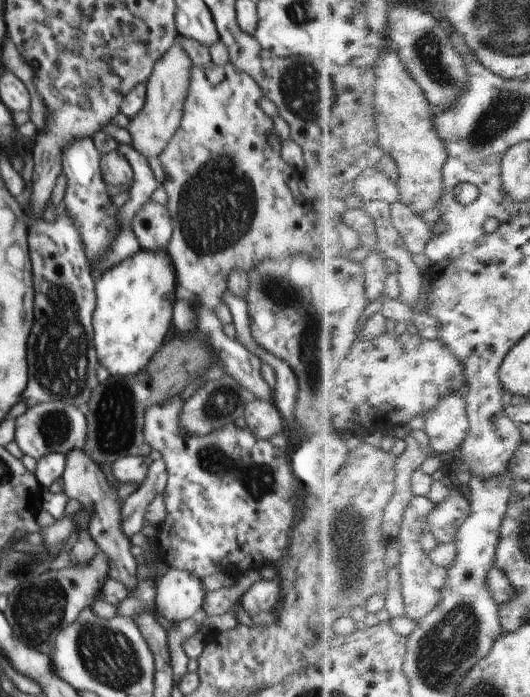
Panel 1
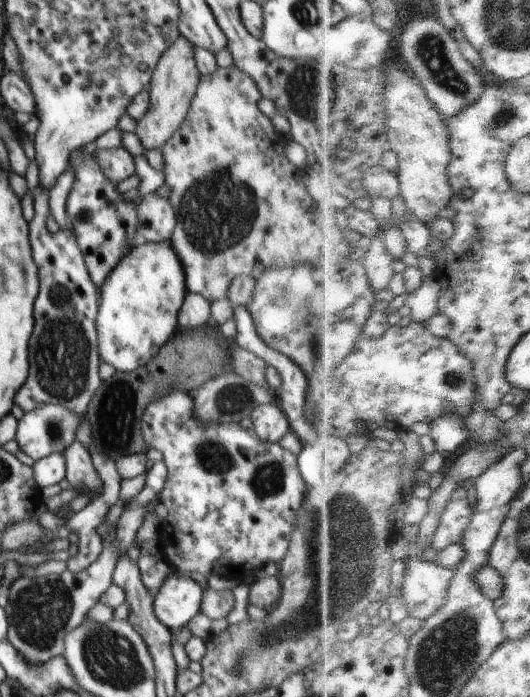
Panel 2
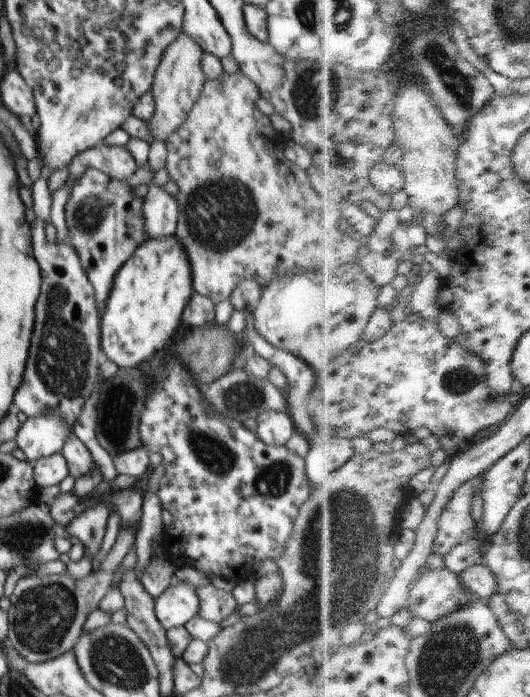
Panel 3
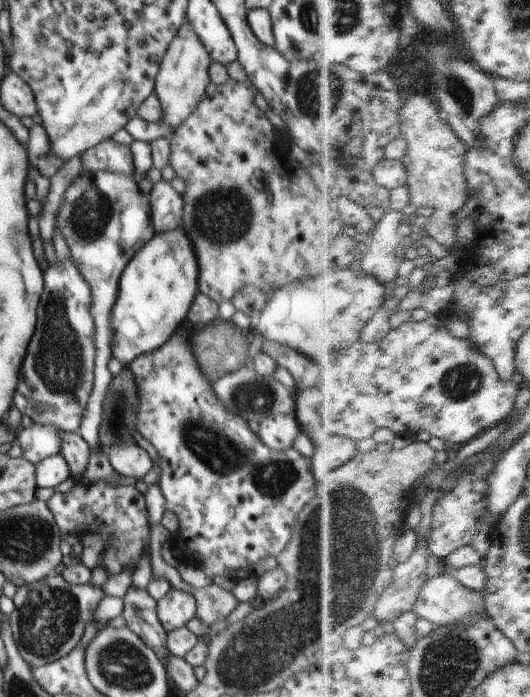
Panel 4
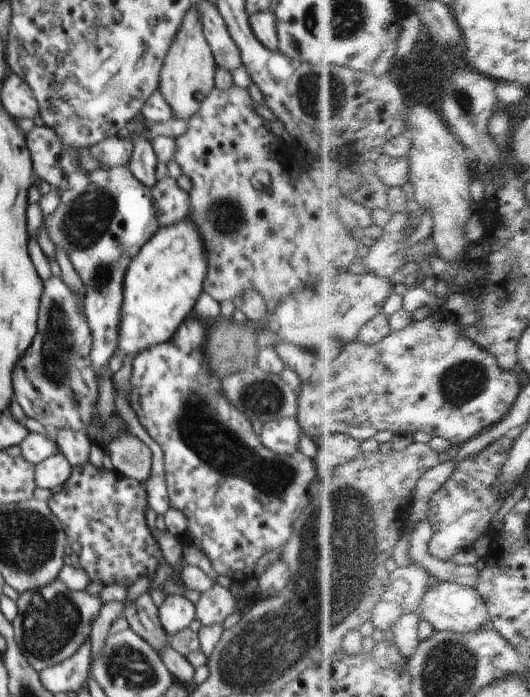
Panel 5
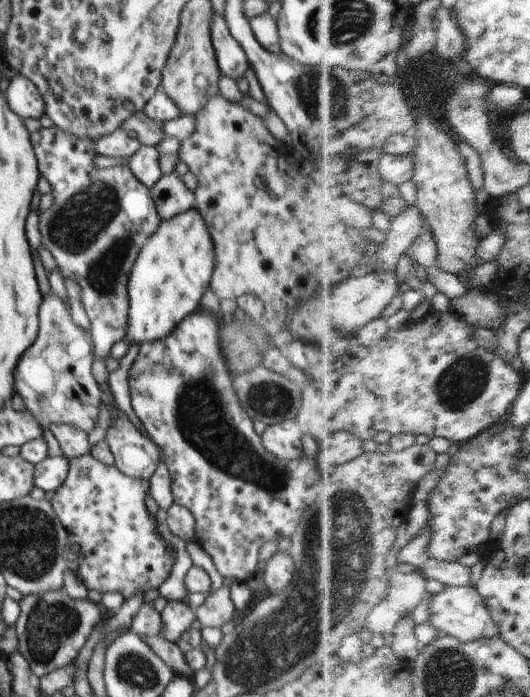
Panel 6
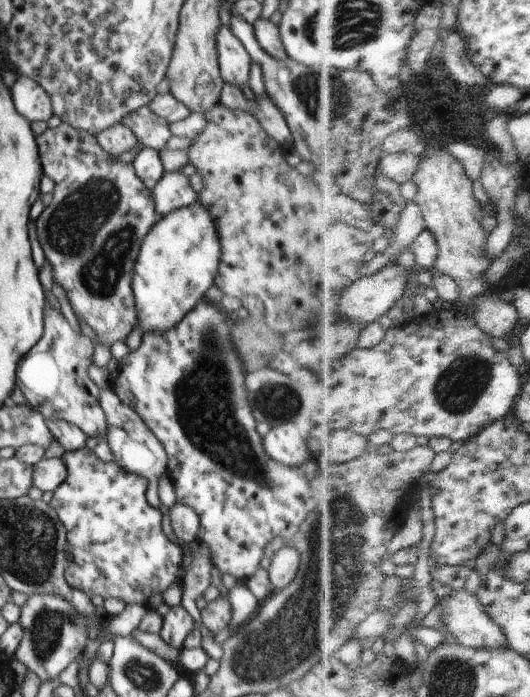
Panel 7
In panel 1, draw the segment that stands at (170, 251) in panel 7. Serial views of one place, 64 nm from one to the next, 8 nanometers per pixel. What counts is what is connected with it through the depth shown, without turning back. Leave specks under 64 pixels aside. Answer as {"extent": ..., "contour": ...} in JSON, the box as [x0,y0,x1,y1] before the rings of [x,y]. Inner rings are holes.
{"extent":[91,248,177,376],"contour":[[[164,248],[156,253],[140,249],[130,259],[102,272],[101,278],[95,282],[96,301],[91,319],[93,344],[97,362],[108,370],[111,376],[129,376],[140,372],[165,343],[164,338],[170,330],[172,306],[176,300],[174,298],[177,288],[175,281],[175,271]]]}

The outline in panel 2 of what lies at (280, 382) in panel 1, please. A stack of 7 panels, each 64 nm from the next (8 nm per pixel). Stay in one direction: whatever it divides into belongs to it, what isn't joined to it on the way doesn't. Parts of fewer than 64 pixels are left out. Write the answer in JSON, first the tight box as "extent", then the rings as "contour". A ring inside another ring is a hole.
{"extent":[232,305,317,443],"contour":[[[232,305],[234,311],[234,320],[236,320],[236,326],[238,329],[238,334],[233,340],[236,344],[240,345],[242,348],[249,350],[252,354],[258,357],[262,357],[268,366],[274,366],[279,372],[282,380],[282,384],[276,391],[276,396],[278,396],[278,406],[280,406],[282,412],[286,414],[286,420],[288,420],[288,426],[290,426],[290,431],[292,433],[298,434],[300,442],[306,443],[311,442],[313,438],[317,435],[315,426],[312,421],[308,420],[304,416],[304,406],[306,406],[306,392],[308,392],[308,380],[302,372],[302,368],[292,360],[288,358],[286,354],[280,354],[278,350],[270,348],[260,336],[258,336],[255,326],[252,320],[252,315],[249,313],[247,308],[244,306],[234,306]]]}

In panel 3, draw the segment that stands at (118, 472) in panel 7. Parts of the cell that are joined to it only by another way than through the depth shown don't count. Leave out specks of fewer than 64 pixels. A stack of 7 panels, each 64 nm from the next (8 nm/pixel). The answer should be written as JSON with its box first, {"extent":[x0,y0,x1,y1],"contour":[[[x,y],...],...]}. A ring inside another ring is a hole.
{"extent":[49,489,143,530],"contour":[[[136,489],[112,490],[88,502],[83,502],[84,497],[76,497],[71,492],[60,493],[49,506],[51,518],[65,527],[100,499],[108,499],[111,502],[111,512],[116,511],[120,515],[121,526],[137,530],[142,515],[143,497]]]}

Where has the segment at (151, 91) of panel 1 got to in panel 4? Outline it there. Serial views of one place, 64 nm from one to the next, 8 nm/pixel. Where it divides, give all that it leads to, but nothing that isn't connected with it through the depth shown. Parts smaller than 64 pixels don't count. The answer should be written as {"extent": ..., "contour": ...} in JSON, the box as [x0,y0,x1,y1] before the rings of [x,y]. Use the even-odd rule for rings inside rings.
{"extent":[153,22,211,129],"contour":[[[185,22],[163,55],[159,72],[155,77],[153,93],[156,94],[161,105],[161,122],[158,123],[163,123],[170,129],[176,129],[188,119],[188,116],[192,115],[204,97],[205,89],[211,84],[208,75],[211,61],[207,49],[195,36],[189,23]]]}

